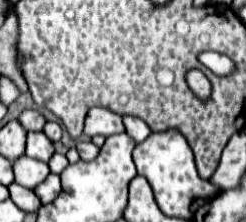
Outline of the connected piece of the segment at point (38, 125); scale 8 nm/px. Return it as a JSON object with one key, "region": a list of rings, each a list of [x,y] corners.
{"region":[[[23,111],[19,121],[27,131],[43,131],[43,127],[47,123],[39,111]]]}

